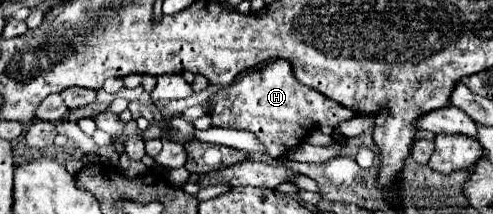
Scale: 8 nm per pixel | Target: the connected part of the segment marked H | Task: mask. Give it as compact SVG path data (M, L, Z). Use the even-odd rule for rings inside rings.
M275 59L265 63L265 67L249 71L243 79L219 89L209 99L209 115L213 127L245 129L255 133L255 137L265 145L265 153L273 159L283 155L283 149L297 147L303 143L309 127L313 125L331 125L337 127L339 121L351 119L355 113L315 89L301 85L291 71L289 61Z

